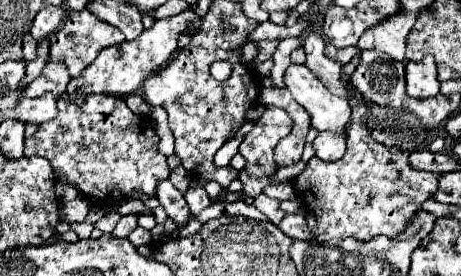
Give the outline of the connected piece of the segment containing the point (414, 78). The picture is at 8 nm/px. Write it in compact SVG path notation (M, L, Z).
M425 55L419 63L407 63L405 65L405 79L407 79L407 95L415 99L427 99L439 93L439 81L437 81L437 69L431 55Z

